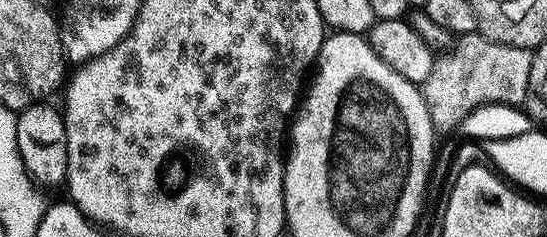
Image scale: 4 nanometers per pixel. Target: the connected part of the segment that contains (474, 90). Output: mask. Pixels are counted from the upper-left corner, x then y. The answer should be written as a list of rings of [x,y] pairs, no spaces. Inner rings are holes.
[[[478,32],[462,35],[455,51],[436,57],[433,72],[421,86],[436,131],[462,127],[466,117],[483,105],[522,107],[527,100],[531,55],[531,50],[497,44]]]

